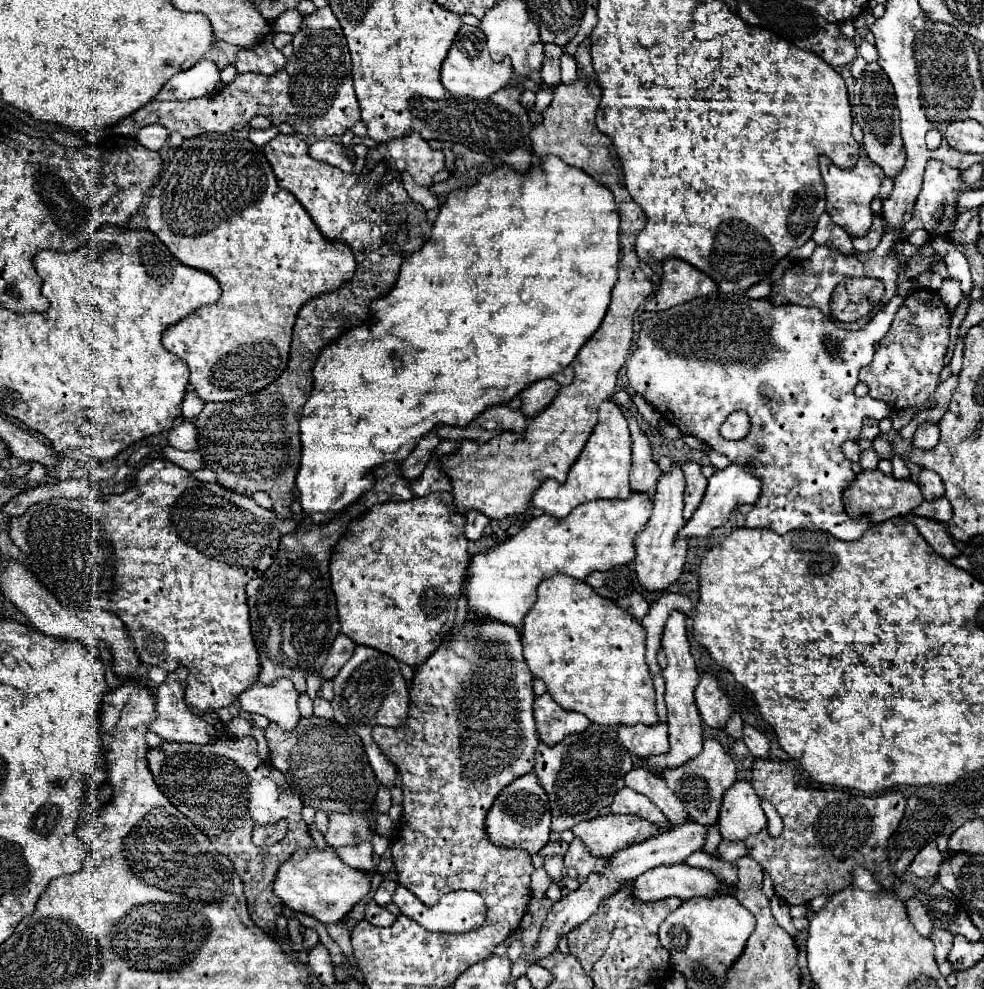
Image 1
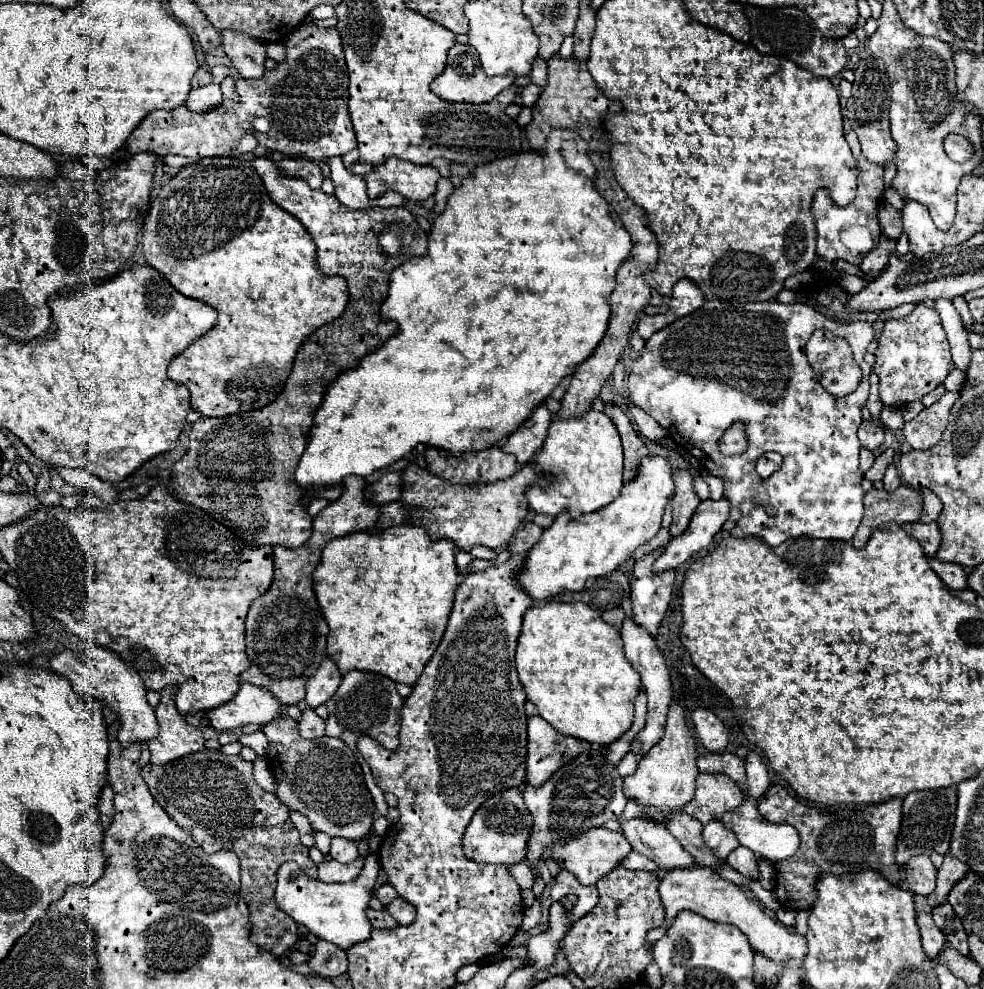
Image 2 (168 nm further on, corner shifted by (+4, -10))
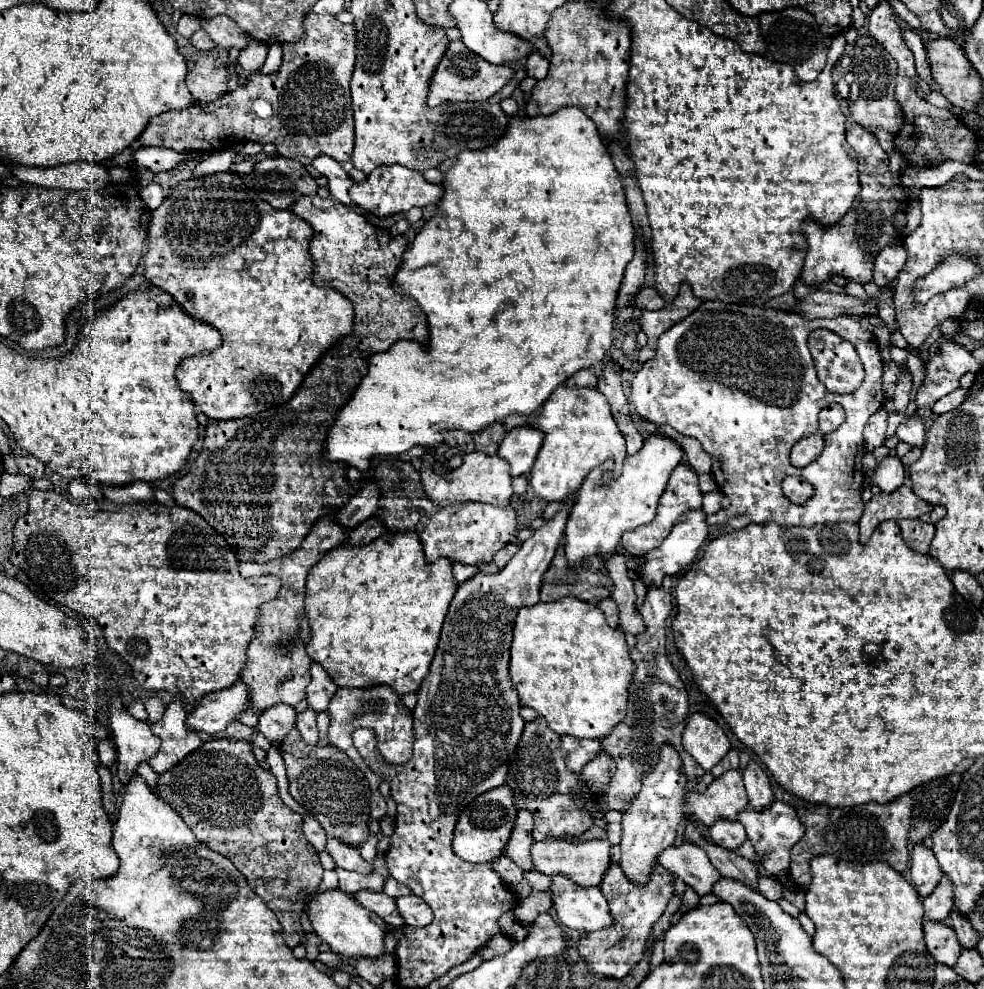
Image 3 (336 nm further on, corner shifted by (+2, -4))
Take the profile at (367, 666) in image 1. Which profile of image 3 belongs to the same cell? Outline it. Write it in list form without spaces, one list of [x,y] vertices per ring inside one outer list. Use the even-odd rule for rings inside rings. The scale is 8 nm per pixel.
[[[374,685],[374,687],[366,687],[366,689],[346,689],[340,687],[328,707],[330,713],[330,727],[328,727],[328,741],[330,745],[342,749],[366,775],[370,791],[372,791],[372,805],[370,805],[370,815],[372,819],[380,819],[386,815],[386,799],[378,793],[378,785],[382,781],[382,777],[378,777],[360,757],[360,753],[356,751],[356,747],[352,745],[352,731],[358,727],[370,727],[376,731],[378,737],[378,749],[382,753],[382,757],[388,763],[406,763],[412,755],[412,743],[414,743],[414,735],[412,735],[412,715],[410,709],[402,703],[400,695],[390,689],[390,685]]]

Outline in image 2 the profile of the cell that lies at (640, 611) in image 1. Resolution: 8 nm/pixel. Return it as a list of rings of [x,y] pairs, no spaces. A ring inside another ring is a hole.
[[[616,607],[616,609],[610,609],[610,611],[604,611],[602,613],[602,619],[608,623],[608,625],[612,625],[614,629],[618,629],[620,631],[620,627],[622,627],[622,621],[624,621],[624,609],[622,607]]]

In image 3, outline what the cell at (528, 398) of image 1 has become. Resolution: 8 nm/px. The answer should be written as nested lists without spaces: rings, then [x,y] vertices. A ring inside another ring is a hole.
[[[522,425],[514,427],[512,431],[506,433],[498,455],[504,457],[510,463],[510,475],[526,475],[532,469],[532,463],[538,455],[538,449],[544,441],[544,433],[540,429]]]

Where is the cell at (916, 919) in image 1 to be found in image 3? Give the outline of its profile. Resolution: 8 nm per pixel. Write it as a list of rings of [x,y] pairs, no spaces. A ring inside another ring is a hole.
[[[924,921],[924,939],[926,939],[928,951],[934,955],[938,963],[944,963],[950,967],[956,963],[962,947],[952,927],[938,921]]]

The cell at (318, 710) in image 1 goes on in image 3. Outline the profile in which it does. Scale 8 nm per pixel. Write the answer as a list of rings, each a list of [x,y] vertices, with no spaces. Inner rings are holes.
[[[306,709],[302,713],[296,715],[296,727],[302,735],[302,739],[306,743],[318,743],[318,737],[320,737],[320,731],[316,727],[316,711],[314,709]]]

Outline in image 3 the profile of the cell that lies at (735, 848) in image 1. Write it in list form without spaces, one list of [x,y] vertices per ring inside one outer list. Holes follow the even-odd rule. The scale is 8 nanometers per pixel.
[[[760,875],[758,877],[758,891],[764,897],[772,899],[772,901],[782,899],[782,889],[784,889],[784,885],[780,883],[778,877],[768,877],[768,875]]]

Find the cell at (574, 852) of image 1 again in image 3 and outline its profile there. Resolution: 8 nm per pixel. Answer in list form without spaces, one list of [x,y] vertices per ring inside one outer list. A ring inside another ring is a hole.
[[[556,875],[552,879],[552,903],[560,921],[578,931],[598,931],[612,925],[608,901],[600,887],[580,887],[570,877]]]

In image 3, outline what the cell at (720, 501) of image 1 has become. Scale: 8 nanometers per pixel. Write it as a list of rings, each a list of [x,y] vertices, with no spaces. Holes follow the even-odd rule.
[[[702,509],[688,511],[682,521],[674,525],[662,545],[646,555],[646,567],[642,573],[646,587],[662,585],[664,575],[674,575],[688,567],[696,559],[700,545],[706,541],[706,537],[706,513],[702,513]]]

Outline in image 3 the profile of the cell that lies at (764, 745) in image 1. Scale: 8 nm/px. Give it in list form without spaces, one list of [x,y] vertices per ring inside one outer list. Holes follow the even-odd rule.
[[[750,761],[748,767],[742,771],[742,775],[744,775],[744,785],[746,785],[750,807],[754,807],[754,809],[768,807],[772,803],[774,795],[770,789],[770,779],[762,771],[762,767],[756,761]]]

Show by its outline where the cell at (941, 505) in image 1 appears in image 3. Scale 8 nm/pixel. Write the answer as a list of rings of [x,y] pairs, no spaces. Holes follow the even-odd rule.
[[[902,519],[902,521],[898,521],[898,525],[902,529],[904,541],[914,551],[928,553],[930,541],[934,539],[934,525],[932,523],[924,523],[920,519]]]

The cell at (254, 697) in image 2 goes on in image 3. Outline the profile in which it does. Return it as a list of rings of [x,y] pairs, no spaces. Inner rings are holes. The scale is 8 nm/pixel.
[[[236,681],[232,687],[206,695],[188,715],[188,725],[196,731],[216,735],[224,731],[240,713],[250,709],[250,689]]]

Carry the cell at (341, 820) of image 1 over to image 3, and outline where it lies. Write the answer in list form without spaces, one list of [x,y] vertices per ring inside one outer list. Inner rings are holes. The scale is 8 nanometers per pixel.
[[[328,837],[326,851],[334,857],[336,865],[342,869],[356,873],[372,873],[372,865],[360,857],[358,849],[350,849],[350,845],[342,845],[342,841],[334,841],[334,837]]]

